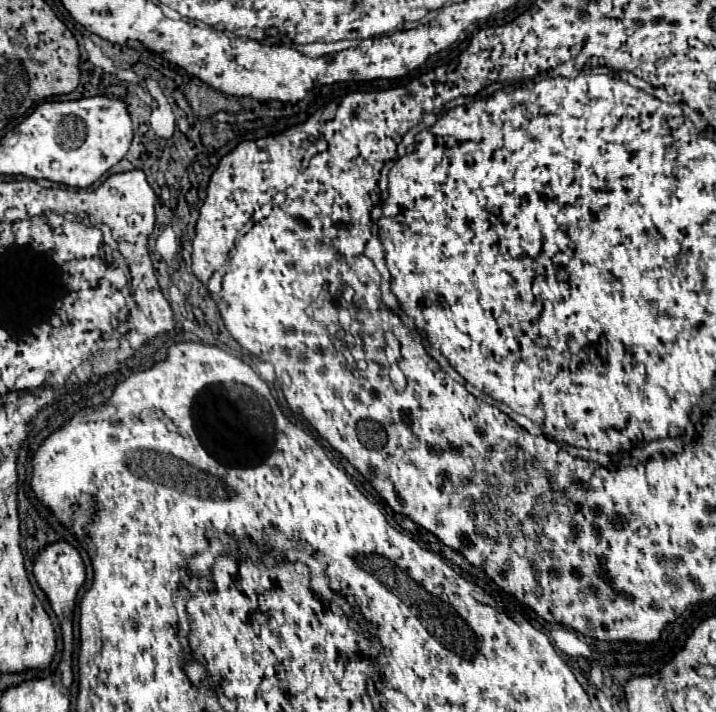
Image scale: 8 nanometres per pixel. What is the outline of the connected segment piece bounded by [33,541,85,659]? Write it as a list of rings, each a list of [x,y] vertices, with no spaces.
[[[57,541],[47,545],[35,559],[35,567],[33,567],[35,579],[41,585],[41,589],[45,591],[45,595],[51,601],[53,611],[57,613],[59,621],[61,621],[61,629],[63,636],[63,659],[72,658],[73,652],[73,609],[75,609],[75,599],[77,599],[77,591],[83,587],[85,583],[85,565],[83,559],[79,555],[79,551],[67,543],[67,541]]]

